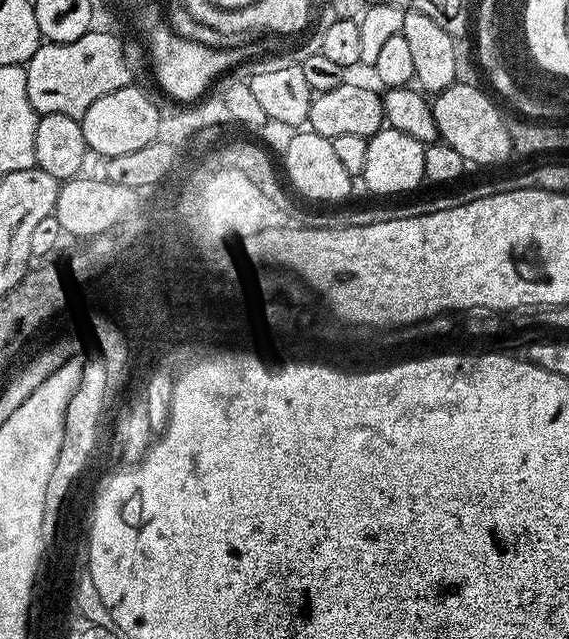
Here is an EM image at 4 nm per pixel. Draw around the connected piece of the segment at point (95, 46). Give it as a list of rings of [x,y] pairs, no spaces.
[[[88,33],[75,43],[42,43],[25,66],[27,99],[39,115],[71,115],[80,118],[103,95],[134,84],[133,65],[117,33]]]

